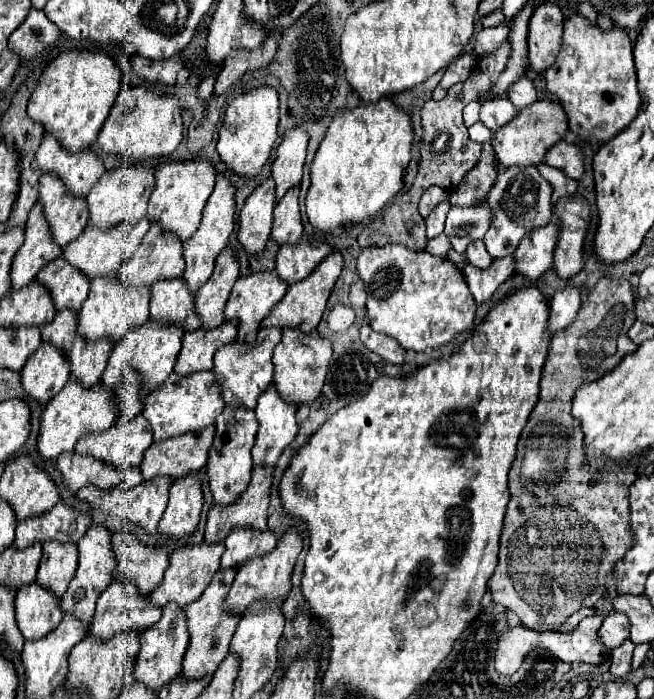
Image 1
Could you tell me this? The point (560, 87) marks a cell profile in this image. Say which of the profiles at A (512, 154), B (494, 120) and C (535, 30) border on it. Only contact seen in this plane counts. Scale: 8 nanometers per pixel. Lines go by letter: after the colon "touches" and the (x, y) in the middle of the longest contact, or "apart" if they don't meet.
A: touches (565, 114)
B: apart
C: touches (559, 48)

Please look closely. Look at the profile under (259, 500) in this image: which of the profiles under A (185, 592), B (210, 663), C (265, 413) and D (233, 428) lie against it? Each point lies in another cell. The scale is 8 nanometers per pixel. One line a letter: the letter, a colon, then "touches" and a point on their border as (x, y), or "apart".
A: touches (213, 543)
B: apart
C: touches (263, 466)
D: touches (240, 494)

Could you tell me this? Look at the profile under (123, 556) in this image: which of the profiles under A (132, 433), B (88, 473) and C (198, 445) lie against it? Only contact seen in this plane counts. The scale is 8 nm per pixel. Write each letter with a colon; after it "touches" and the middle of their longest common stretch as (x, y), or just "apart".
A: apart
B: apart
C: apart

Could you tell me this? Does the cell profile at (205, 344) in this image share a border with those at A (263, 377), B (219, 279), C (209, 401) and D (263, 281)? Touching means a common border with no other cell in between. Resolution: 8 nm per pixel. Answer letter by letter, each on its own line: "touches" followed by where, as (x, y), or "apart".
A: touches (217, 351)
B: touches (212, 328)
C: touches (191, 374)
D: touches (235, 325)

